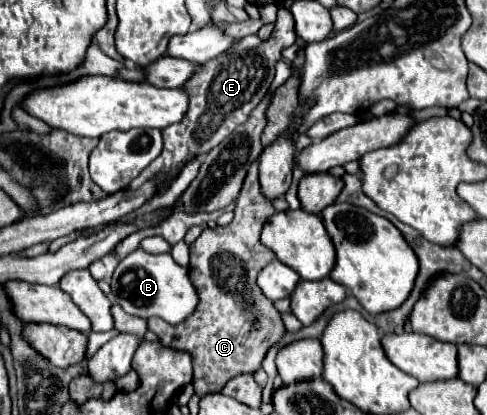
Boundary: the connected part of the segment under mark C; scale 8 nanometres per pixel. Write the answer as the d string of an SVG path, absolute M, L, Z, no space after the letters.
M256 159L248 169L242 191L236 199L234 219L228 225L218 225L214 229L206 227L190 245L188 271L200 297L194 315L176 327L156 317L148 319L148 329L154 331L166 347L182 349L192 355L192 385L200 397L204 397L208 391L220 391L236 375L256 373L268 349L286 333L282 315L256 285L258 271L276 259L276 255L260 243L260 231L272 215L272 203L260 195Z

